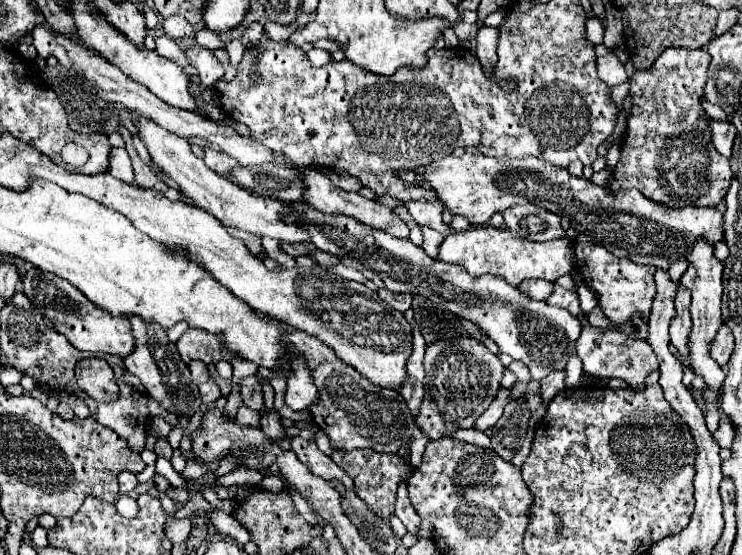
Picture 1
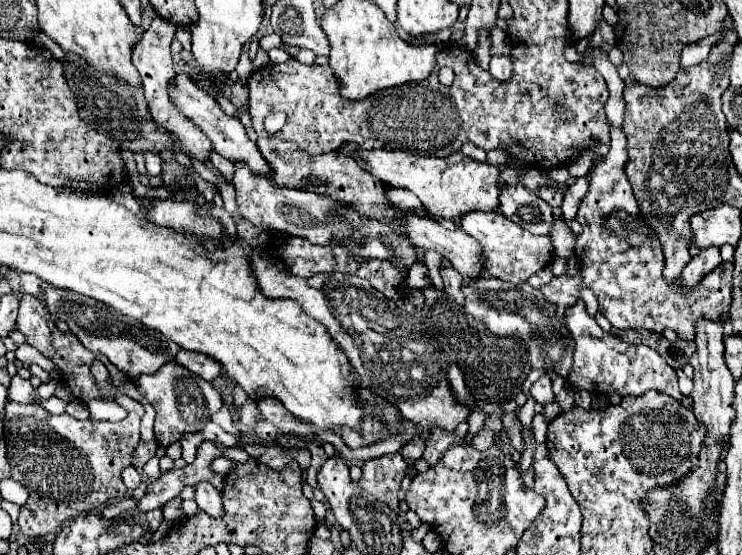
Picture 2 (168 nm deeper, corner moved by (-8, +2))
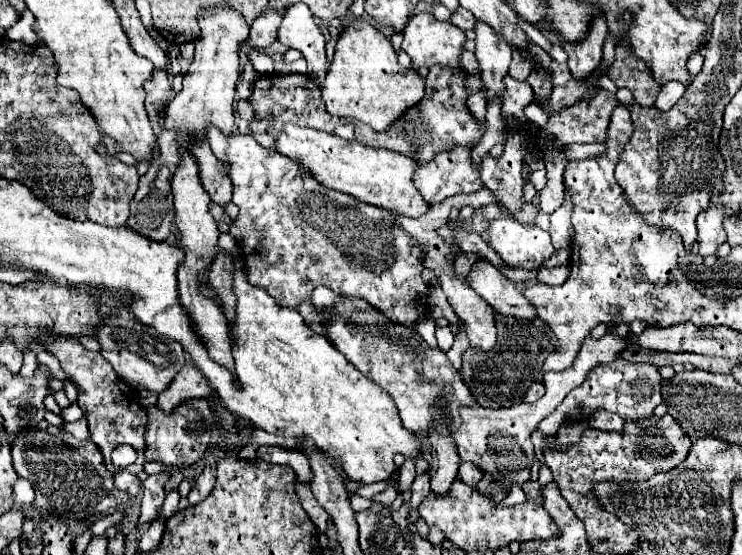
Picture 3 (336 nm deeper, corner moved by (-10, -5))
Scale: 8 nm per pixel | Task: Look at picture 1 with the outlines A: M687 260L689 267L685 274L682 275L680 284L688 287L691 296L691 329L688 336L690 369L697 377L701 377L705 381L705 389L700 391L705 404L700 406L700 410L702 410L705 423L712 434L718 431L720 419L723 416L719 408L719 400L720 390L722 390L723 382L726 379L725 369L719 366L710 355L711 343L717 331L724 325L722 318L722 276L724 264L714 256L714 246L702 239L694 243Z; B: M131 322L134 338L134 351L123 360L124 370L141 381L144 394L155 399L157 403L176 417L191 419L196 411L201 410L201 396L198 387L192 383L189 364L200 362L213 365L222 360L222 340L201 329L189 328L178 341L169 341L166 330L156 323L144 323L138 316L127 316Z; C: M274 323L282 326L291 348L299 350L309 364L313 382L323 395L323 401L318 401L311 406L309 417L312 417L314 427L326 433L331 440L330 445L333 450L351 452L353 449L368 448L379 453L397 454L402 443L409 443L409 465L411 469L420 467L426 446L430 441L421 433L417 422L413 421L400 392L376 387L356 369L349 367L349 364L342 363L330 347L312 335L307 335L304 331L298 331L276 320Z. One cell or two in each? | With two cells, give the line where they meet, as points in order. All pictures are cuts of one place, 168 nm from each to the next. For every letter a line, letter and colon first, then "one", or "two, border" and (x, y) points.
A: one
B: two, border (175, 342), (177, 353), (188, 366)
C: one

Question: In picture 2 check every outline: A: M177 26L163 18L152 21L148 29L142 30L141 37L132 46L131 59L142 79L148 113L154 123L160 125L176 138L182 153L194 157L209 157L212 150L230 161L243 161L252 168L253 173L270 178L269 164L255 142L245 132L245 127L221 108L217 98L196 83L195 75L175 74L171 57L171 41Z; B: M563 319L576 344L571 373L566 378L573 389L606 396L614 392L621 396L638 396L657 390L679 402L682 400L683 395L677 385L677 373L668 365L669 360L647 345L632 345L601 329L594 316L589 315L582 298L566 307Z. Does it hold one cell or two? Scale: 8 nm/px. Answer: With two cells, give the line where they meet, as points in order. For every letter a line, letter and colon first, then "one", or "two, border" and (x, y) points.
A: two, border (175, 74), (167, 86), (168, 99), (206, 136), (213, 149)
B: one

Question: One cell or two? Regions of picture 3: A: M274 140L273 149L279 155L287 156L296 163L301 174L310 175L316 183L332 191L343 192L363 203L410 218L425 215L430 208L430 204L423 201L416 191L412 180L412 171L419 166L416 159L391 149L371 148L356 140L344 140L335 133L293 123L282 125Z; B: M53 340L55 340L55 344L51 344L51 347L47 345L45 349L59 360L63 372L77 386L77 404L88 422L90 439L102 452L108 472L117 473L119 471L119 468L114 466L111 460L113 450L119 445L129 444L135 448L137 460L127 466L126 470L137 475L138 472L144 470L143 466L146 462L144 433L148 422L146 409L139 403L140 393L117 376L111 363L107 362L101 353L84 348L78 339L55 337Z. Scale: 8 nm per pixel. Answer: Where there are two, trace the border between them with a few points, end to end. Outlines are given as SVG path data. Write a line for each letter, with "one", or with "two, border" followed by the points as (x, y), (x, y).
A: one
B: one

